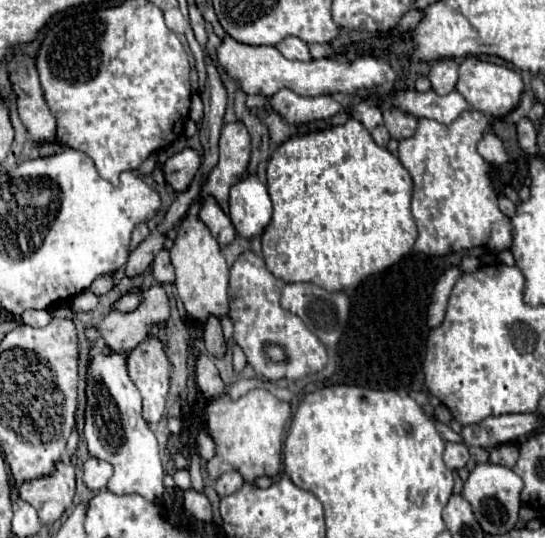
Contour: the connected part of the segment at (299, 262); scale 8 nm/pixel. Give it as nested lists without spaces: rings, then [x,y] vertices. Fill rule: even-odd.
[[[349,119],[345,125],[337,125],[319,133],[309,133],[309,135],[297,135],[291,137],[289,141],[285,141],[283,145],[279,145],[267,165],[267,189],[269,189],[269,197],[273,201],[273,219],[267,225],[267,229],[261,235],[261,243],[263,243],[263,257],[265,257],[265,265],[267,269],[281,281],[285,283],[317,283],[319,287],[325,287],[327,291],[347,291],[347,289],[355,289],[359,287],[367,277],[383,273],[385,269],[389,269],[391,265],[395,265],[397,261],[401,261],[403,257],[407,257],[417,241],[417,227],[411,215],[411,191],[413,191],[413,179],[409,175],[409,171],[399,163],[399,159],[395,155],[391,155],[387,149],[375,145],[375,141],[371,139],[369,131],[363,127],[361,121],[357,119]]]

